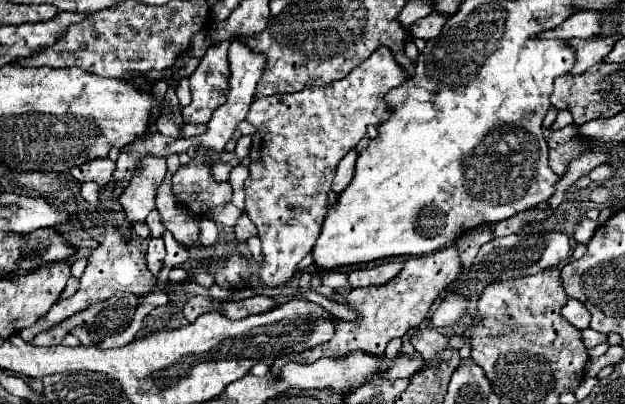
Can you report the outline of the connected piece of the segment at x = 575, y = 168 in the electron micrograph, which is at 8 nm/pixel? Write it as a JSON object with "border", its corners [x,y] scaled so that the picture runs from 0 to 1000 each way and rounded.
{"border":[[[942,376],[942,381],[936,381],[933,391],[917,396],[917,401],[910,406],[910,421],[898,436],[898,446],[894,446],[894,455],[891,455],[888,485],[878,490],[875,505],[869,505],[869,510],[891,515],[891,510],[898,505],[898,495],[904,490],[904,470],[907,470],[917,450],[923,450],[923,441],[930,441],[933,431],[942,431],[952,411],[958,411],[958,406],[965,406],[965,401],[971,401],[971,386],[962,381],[962,376]]]}

